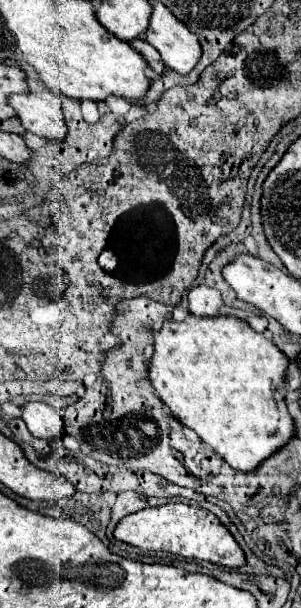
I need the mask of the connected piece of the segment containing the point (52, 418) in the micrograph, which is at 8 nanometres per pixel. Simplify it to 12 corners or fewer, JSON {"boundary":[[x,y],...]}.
{"boundary":[[48,403],[22,407],[22,419],[38,439],[64,433],[64,417]]}

